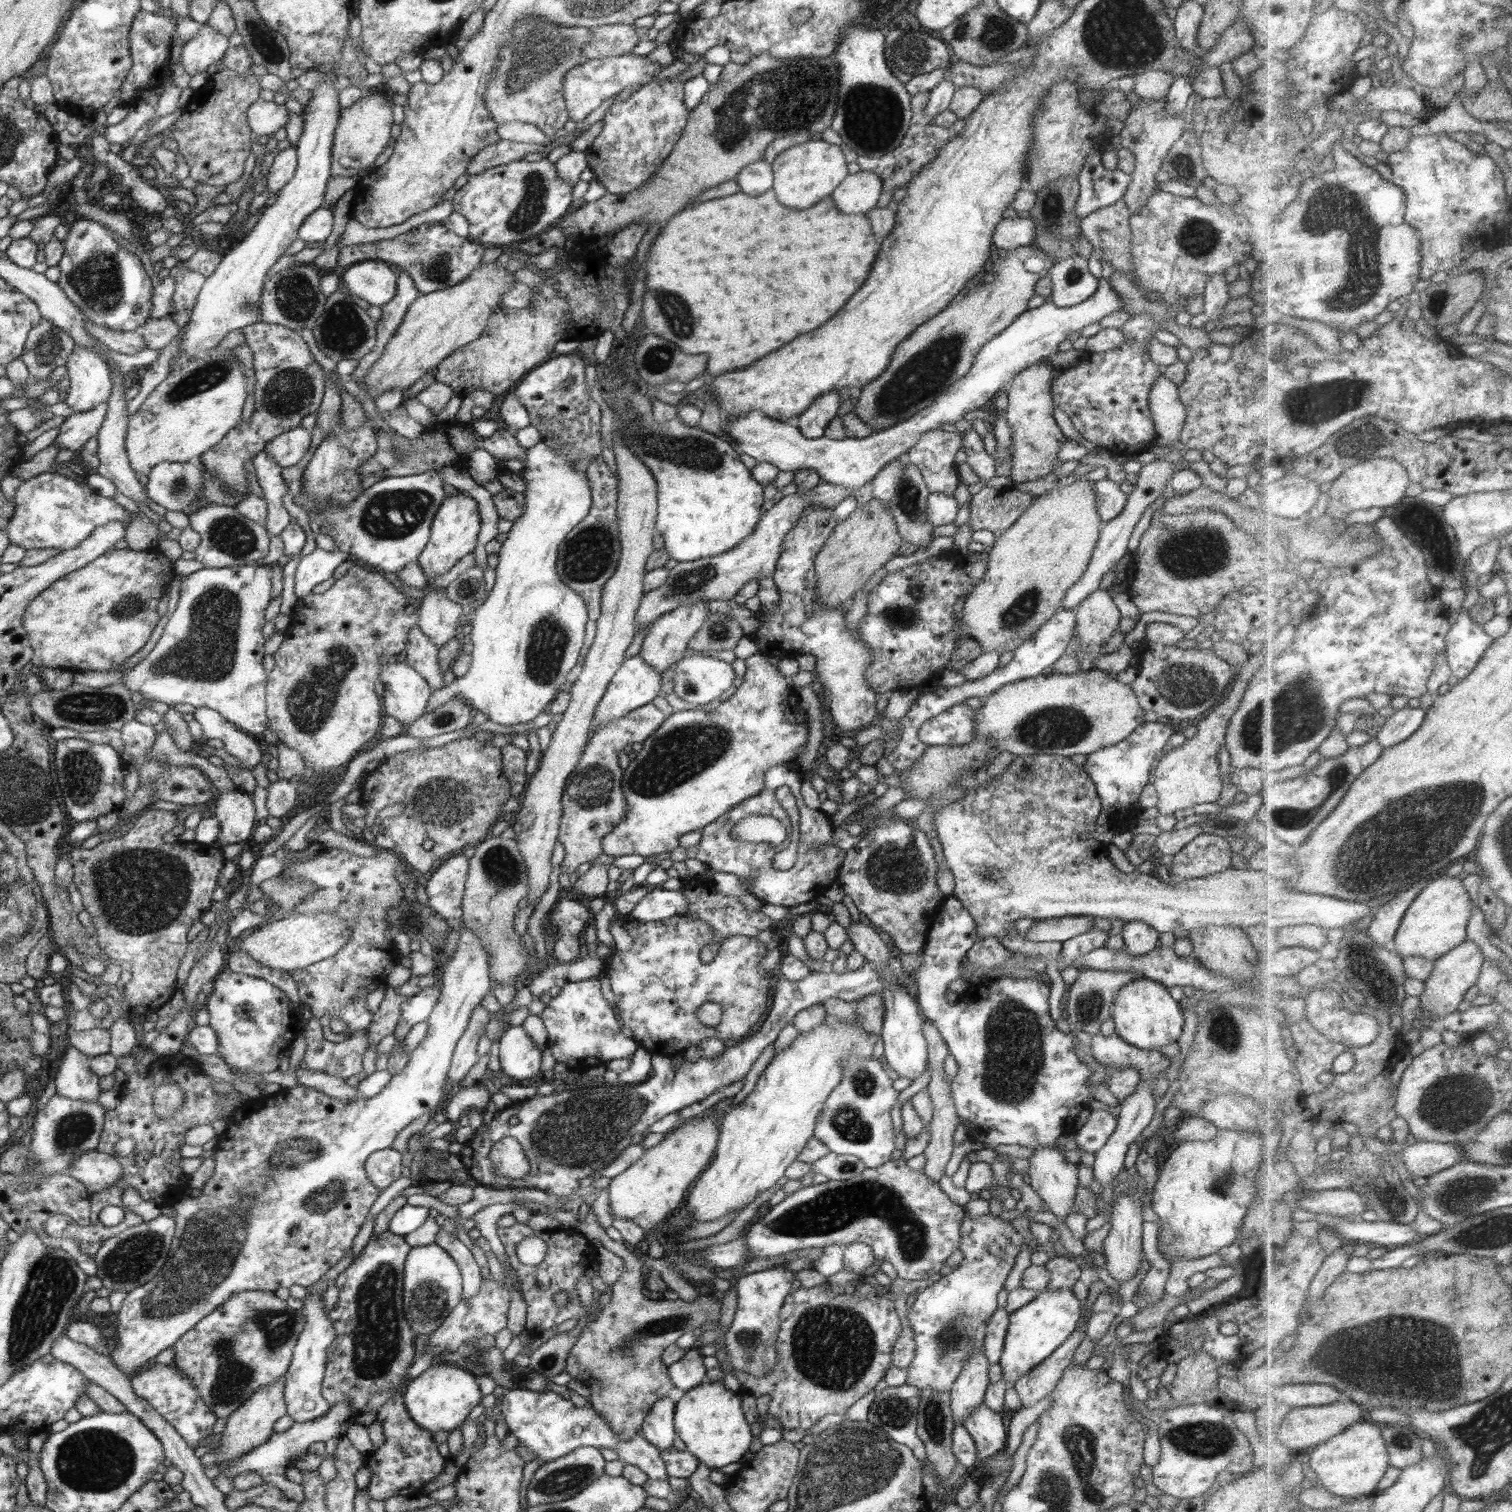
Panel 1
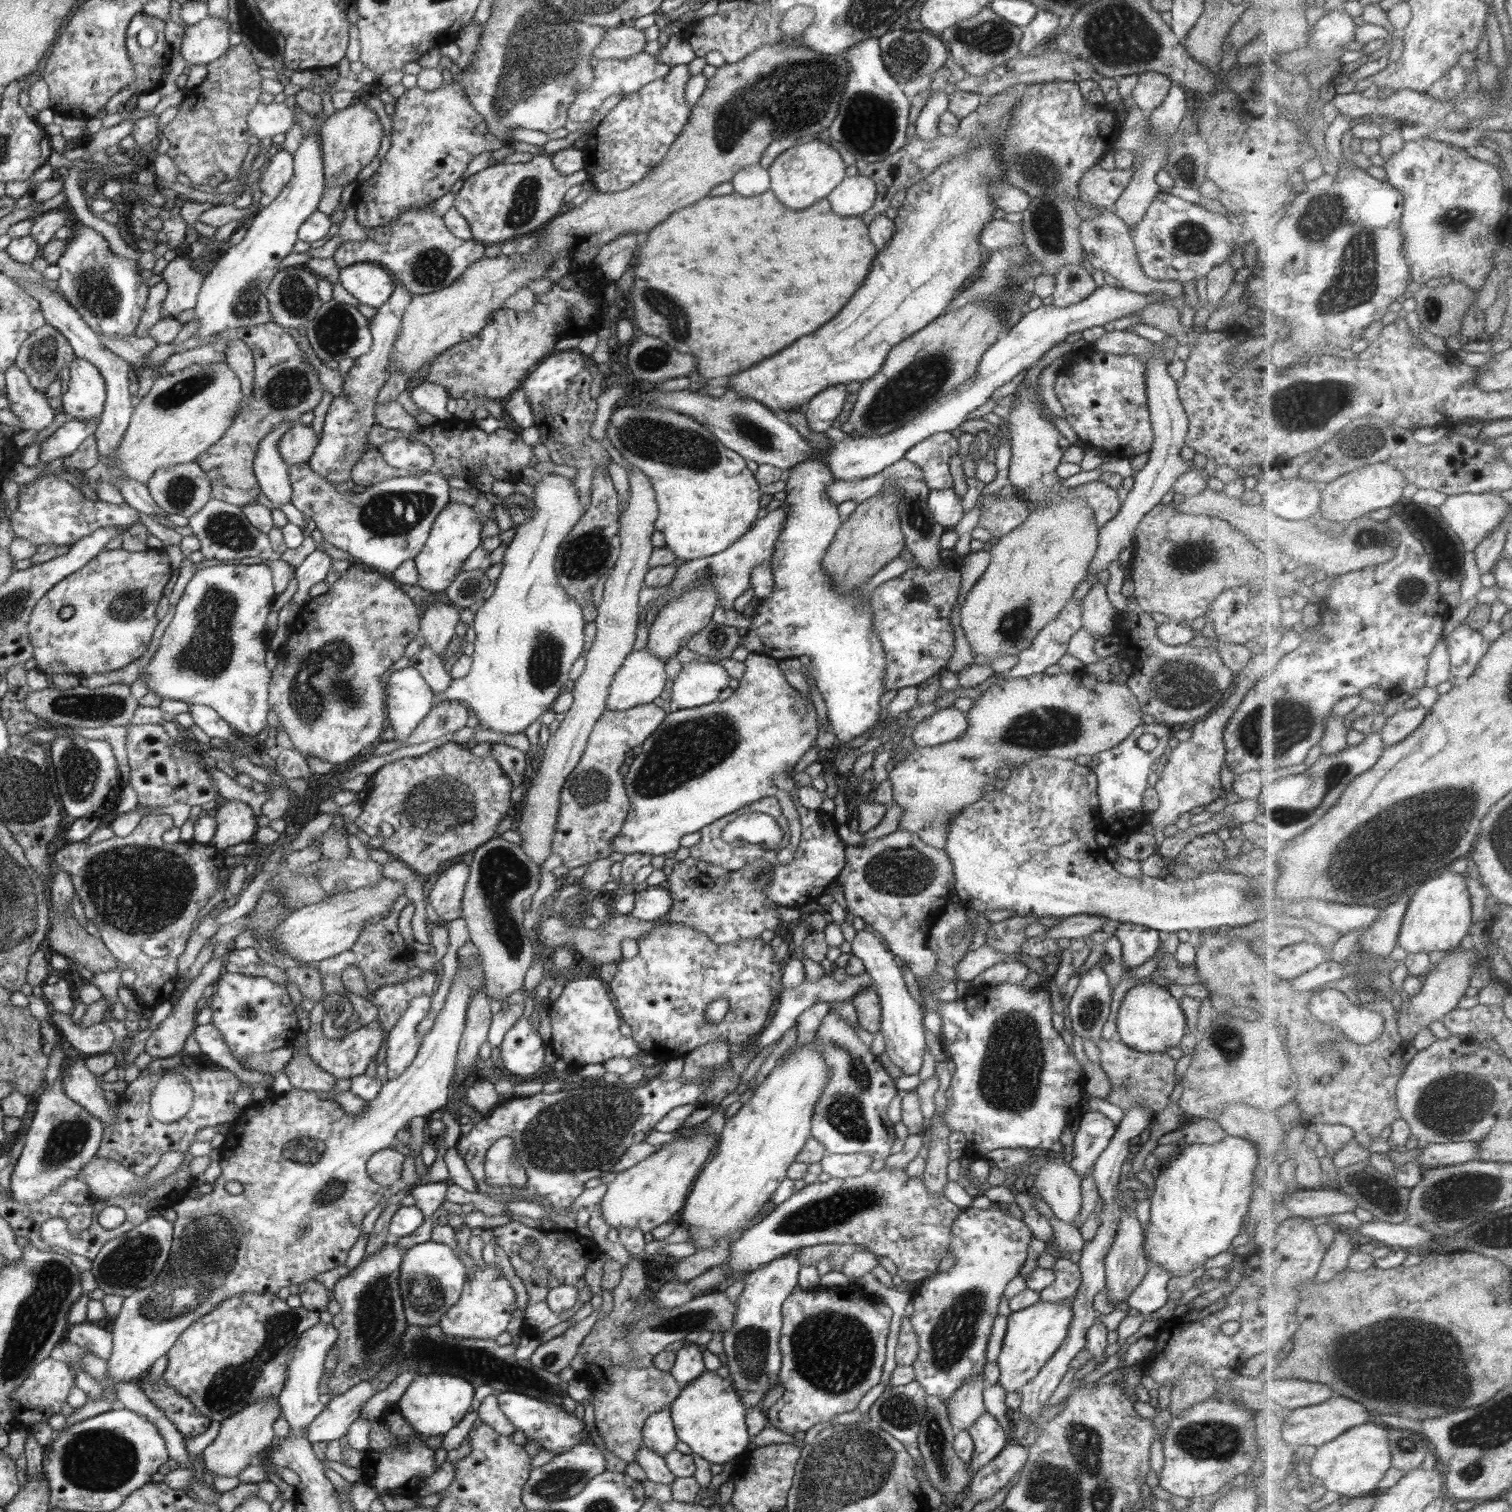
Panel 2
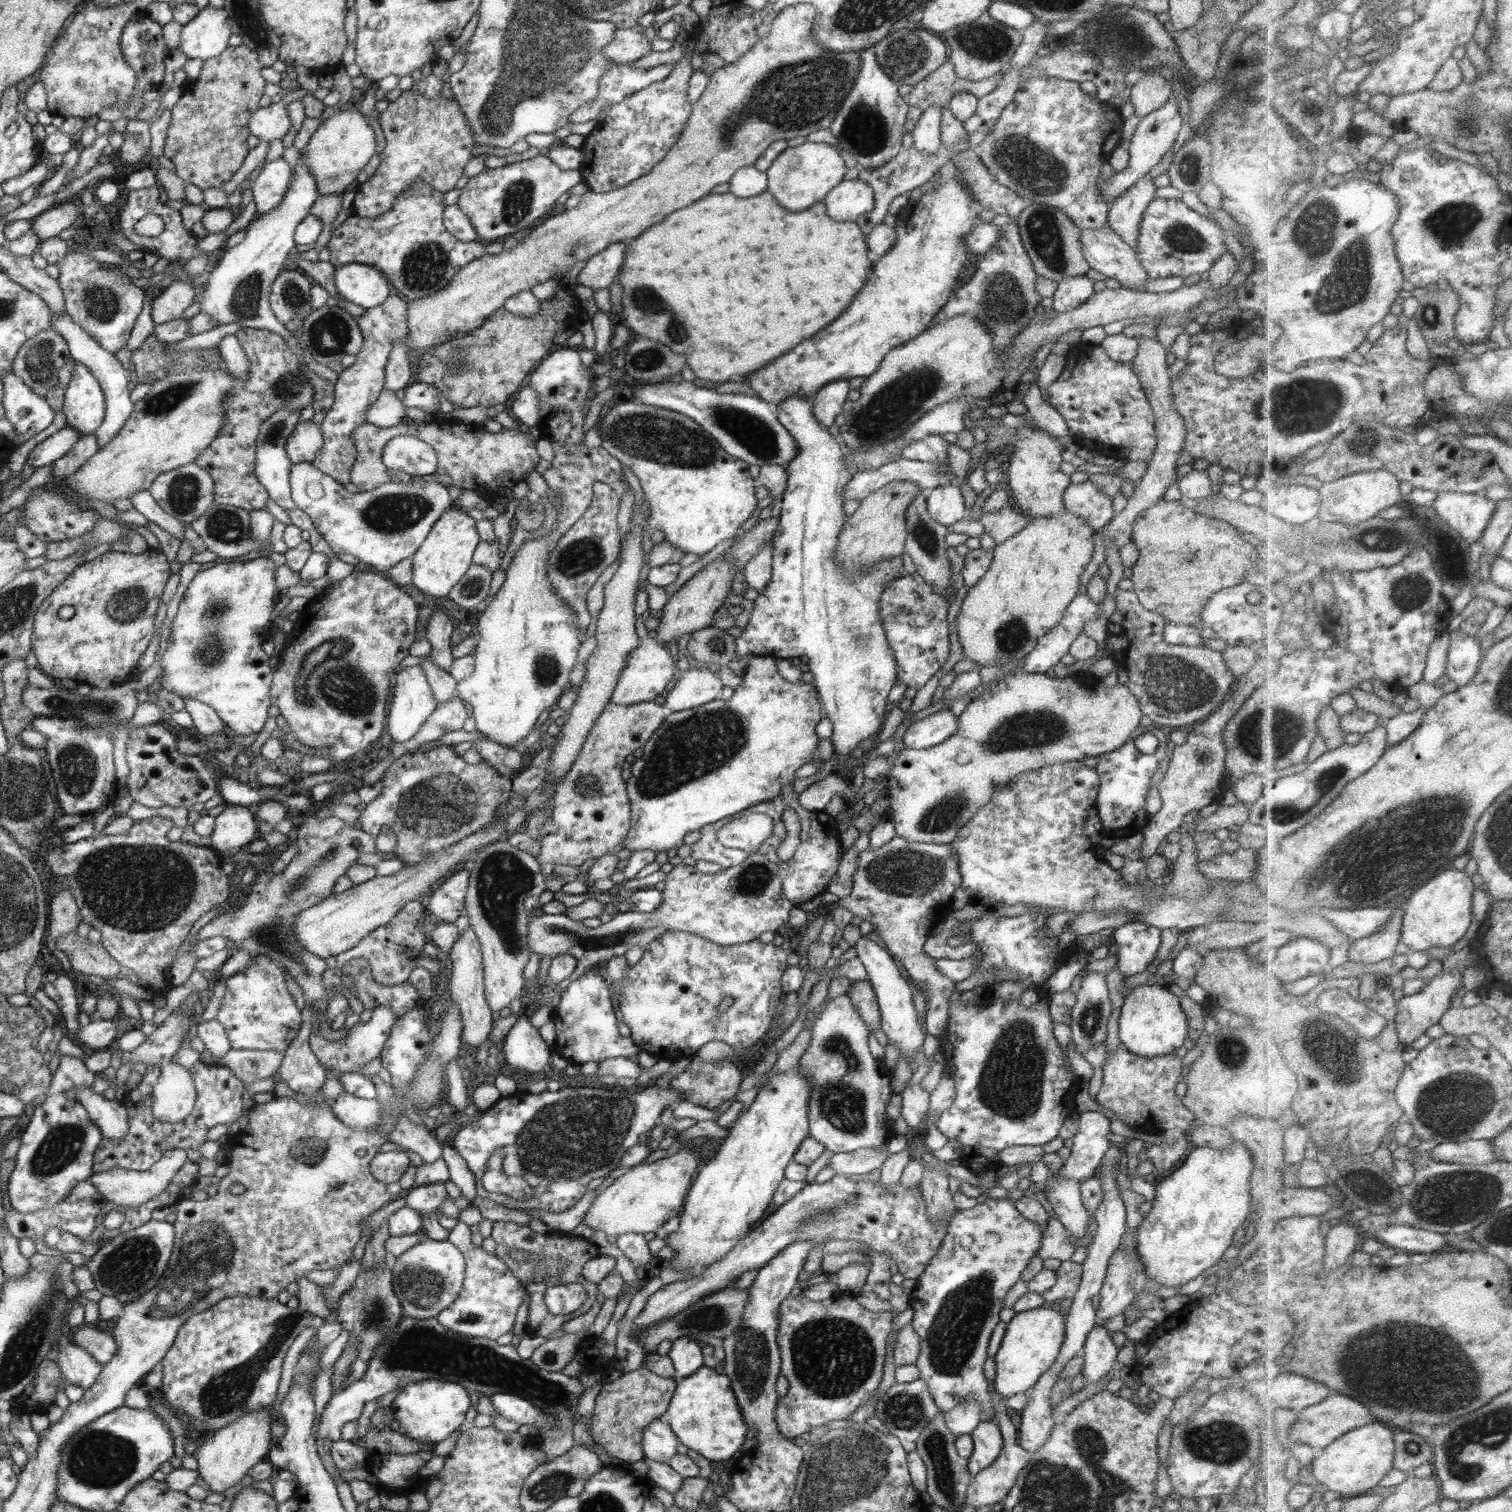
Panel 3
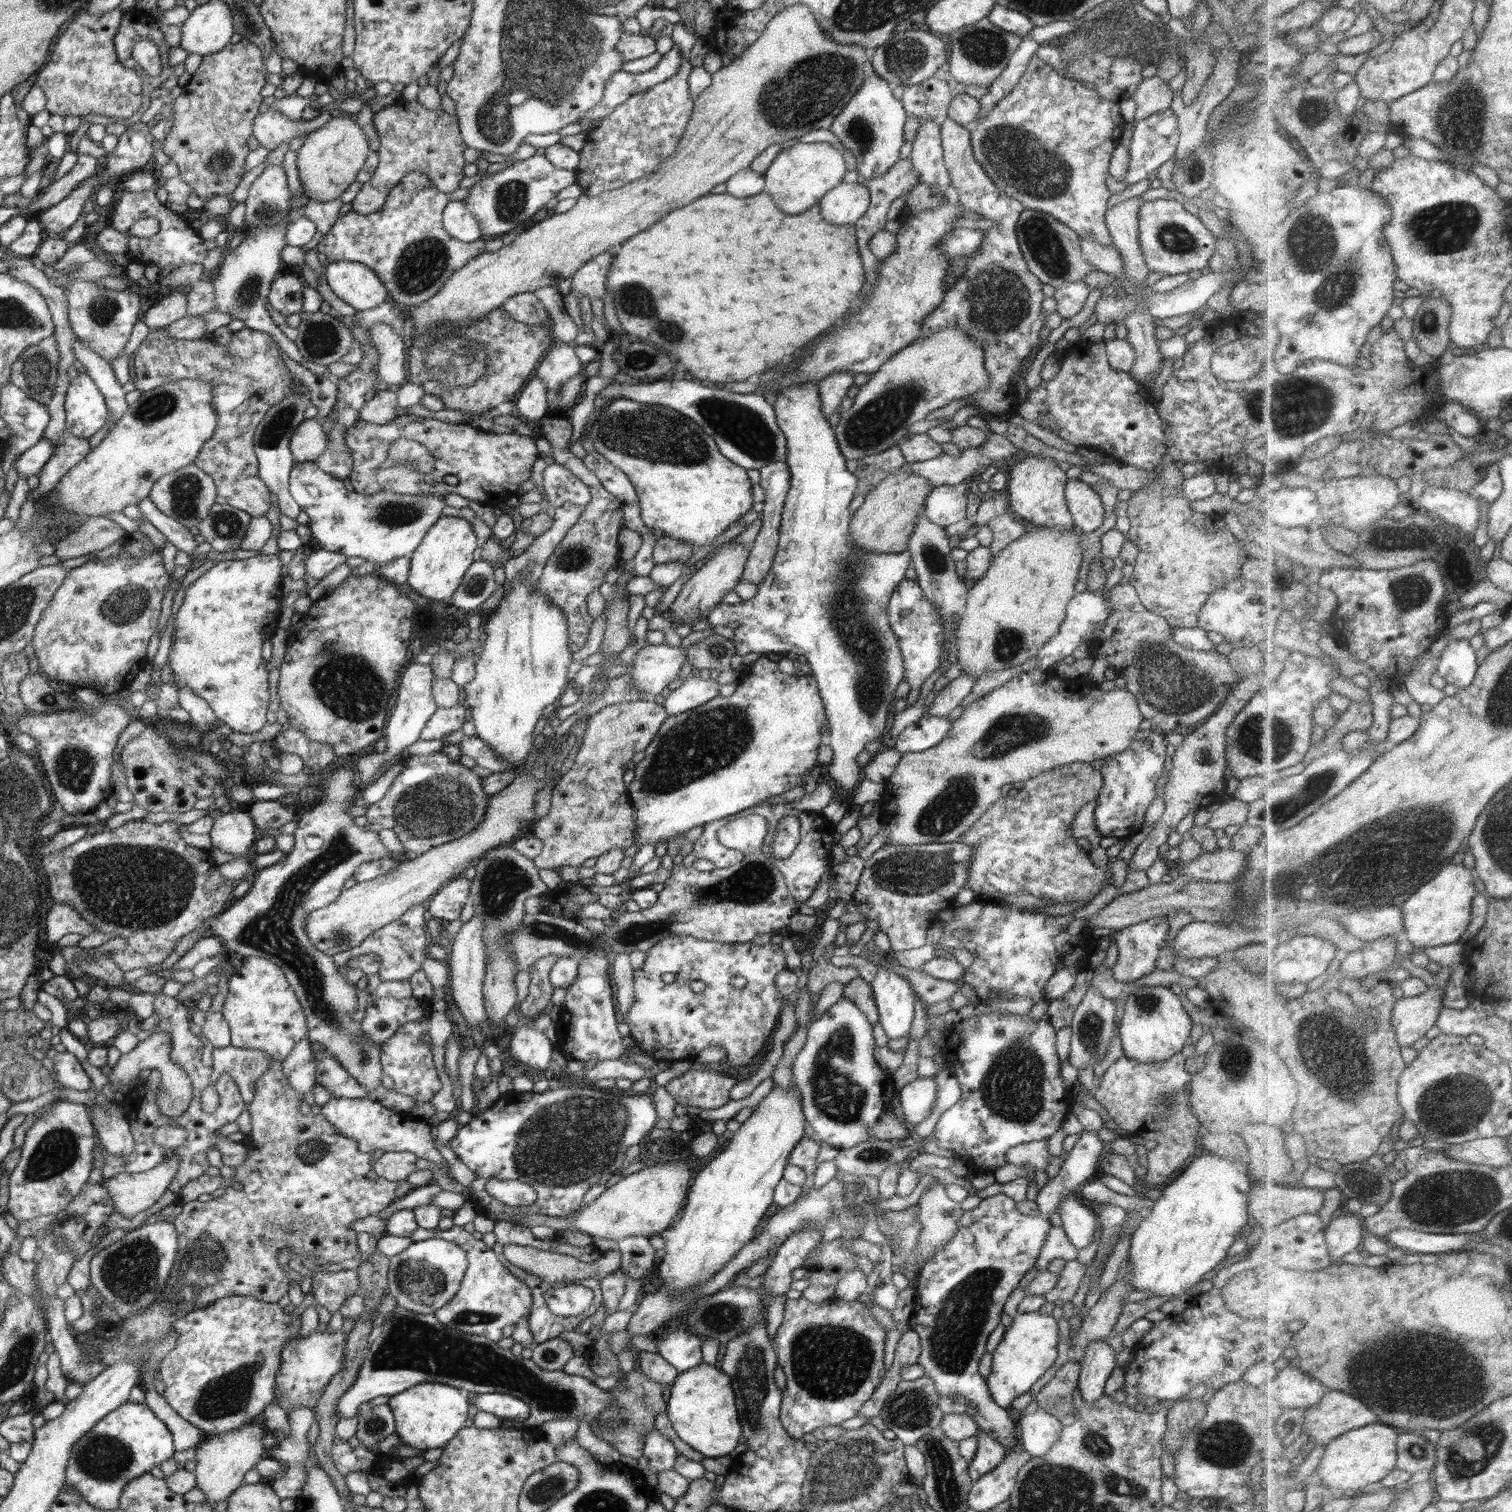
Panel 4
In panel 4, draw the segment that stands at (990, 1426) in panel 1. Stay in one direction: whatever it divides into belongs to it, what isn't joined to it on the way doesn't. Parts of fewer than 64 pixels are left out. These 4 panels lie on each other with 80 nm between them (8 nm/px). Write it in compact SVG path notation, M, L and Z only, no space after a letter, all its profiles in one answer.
M979 1430L977 1433L978 1446L974 1458L969 1461L968 1472L973 1481L992 1472L1004 1460L1005 1449L989 1436L989 1432Z

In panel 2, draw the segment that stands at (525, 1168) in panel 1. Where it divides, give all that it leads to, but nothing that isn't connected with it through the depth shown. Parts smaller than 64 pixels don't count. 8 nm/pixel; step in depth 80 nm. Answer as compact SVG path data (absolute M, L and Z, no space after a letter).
M504 1137L497 1140L486 1153L485 1161L483 1162L484 1179L485 1183L490 1186L506 1186L511 1184L516 1188L524 1188L527 1183L527 1176L525 1170L519 1166L517 1158L514 1154L514 1141L513 1138Z

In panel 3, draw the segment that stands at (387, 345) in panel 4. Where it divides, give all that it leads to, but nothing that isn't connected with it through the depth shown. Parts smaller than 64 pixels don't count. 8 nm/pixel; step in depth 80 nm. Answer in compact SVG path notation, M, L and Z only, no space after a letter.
M404 341L392 342L391 359L386 366L386 388L391 391L402 390L412 380L412 366L408 360L408 348Z

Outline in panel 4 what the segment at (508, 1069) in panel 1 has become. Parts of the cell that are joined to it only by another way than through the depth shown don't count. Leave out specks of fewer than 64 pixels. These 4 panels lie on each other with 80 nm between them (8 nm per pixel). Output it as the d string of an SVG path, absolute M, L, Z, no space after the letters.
M525 1025L514 1031L514 1034L508 1034L511 1055L532 1068L548 1068L555 1049L548 1036L543 1031Z

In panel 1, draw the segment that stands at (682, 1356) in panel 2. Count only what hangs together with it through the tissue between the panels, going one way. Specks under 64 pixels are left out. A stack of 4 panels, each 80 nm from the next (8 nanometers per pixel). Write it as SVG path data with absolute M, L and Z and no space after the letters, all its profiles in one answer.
M695 1346L687 1349L687 1353L679 1362L667 1368L670 1381L676 1388L686 1392L702 1383L707 1383L707 1370L703 1364L705 1350Z

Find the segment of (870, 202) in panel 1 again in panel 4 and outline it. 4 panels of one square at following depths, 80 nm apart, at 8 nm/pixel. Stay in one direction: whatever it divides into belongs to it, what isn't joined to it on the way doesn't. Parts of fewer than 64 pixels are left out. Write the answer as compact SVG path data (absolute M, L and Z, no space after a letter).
M860 182L842 183L820 200L821 215L828 224L855 225L868 210L870 191Z

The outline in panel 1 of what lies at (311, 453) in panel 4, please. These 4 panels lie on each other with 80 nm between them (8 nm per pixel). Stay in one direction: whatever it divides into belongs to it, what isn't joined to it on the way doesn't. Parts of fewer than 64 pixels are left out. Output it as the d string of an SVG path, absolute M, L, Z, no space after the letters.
M298 426L280 434L279 437L273 438L268 442L267 449L264 449L264 451L268 451L269 455L276 462L279 462L283 468L284 466L298 464L306 456L310 444L312 444L310 430Z

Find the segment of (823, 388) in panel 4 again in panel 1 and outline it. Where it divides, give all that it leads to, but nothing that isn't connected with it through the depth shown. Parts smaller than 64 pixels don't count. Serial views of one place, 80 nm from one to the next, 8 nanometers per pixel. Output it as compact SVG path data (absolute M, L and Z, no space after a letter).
M838 391L821 394L812 402L806 412L799 416L798 428L808 438L817 439L824 436L824 430L837 415L840 408L840 393Z

